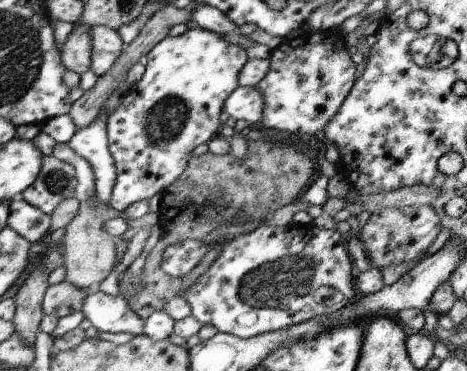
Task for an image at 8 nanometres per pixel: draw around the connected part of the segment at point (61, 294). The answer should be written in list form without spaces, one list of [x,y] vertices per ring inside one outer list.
[[[65,279],[49,285],[42,298],[42,314],[54,314],[58,319],[60,316],[82,310],[82,301],[87,295],[87,291],[73,286]]]

